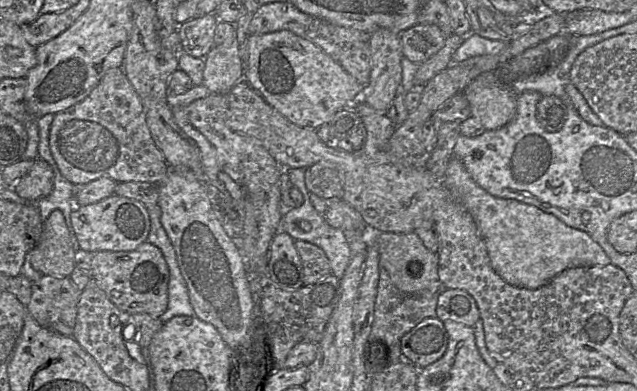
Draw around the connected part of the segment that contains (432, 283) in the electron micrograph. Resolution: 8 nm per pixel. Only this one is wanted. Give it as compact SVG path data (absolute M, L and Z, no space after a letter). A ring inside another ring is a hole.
M415 232L377 233L374 243L379 250L379 282L369 341L384 340L390 347L391 363L407 361L401 352L402 337L424 319L436 317L437 299L447 289L438 276L438 255L429 251Z

